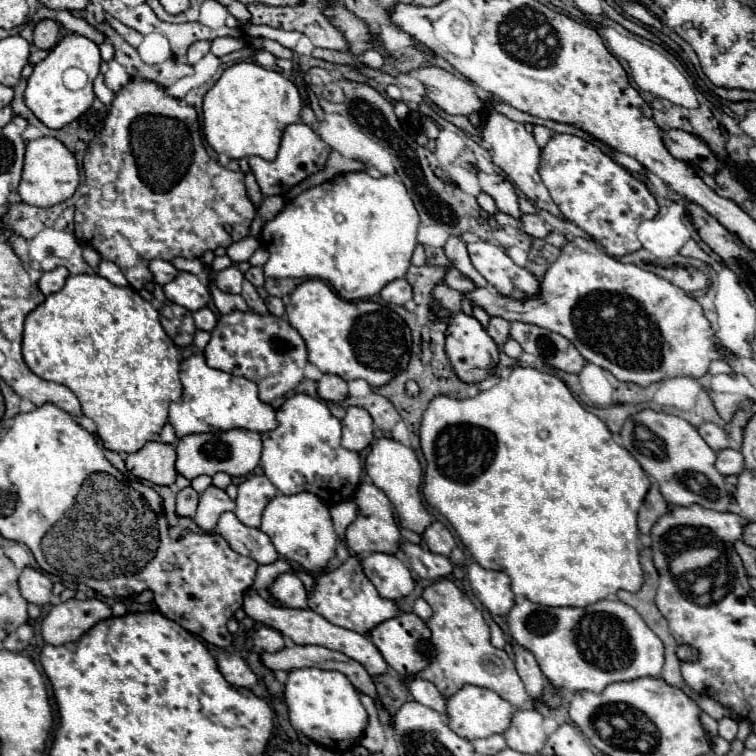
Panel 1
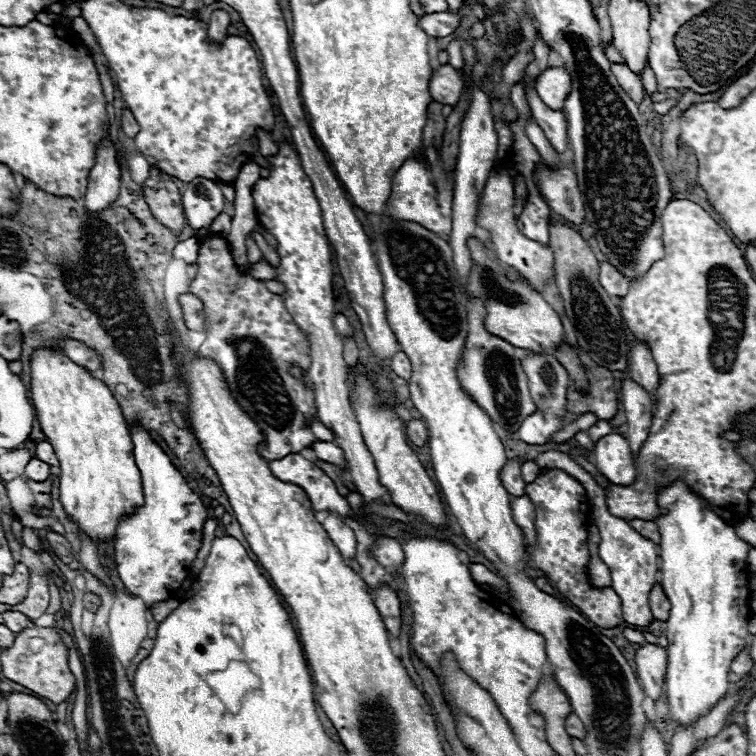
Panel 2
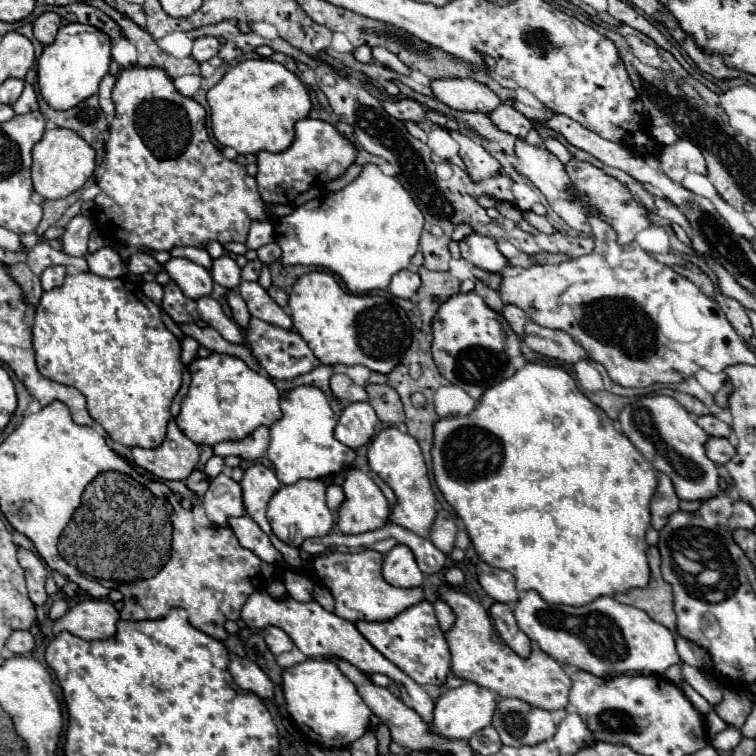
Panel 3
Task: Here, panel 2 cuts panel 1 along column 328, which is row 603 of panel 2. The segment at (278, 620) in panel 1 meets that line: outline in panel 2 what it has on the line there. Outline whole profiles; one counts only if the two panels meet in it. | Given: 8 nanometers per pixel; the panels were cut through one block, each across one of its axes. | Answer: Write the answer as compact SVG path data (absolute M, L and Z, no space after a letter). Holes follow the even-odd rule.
M550 450L544 452L536 458L536 464L540 468L560 468L564 472L568 472L570 476L574 476L588 492L588 498L592 502L592 514L596 518L602 542L598 548L598 556L600 560L608 566L610 576L612 576L612 588L616 590L616 594L622 600L622 616L628 624L634 626L650 626L654 622L654 616L650 612L650 604L648 604L648 596L652 586L656 584L656 574L658 574L658 552L656 552L656 544L644 536L640 536L626 520L616 518L608 512L606 506L606 494L604 490L596 484L596 480L592 478L590 472L586 472L582 466L578 466L568 454L562 454L558 450Z

